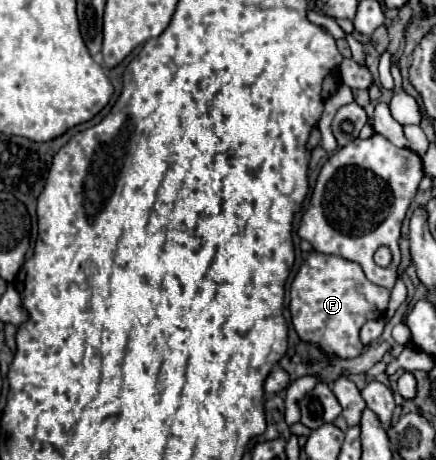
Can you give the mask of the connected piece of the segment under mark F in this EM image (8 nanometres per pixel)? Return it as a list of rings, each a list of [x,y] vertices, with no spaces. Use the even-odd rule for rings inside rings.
[[[311,251],[303,259],[289,293],[289,309],[297,335],[303,341],[321,347],[327,355],[337,355],[341,359],[351,359],[361,353],[361,325],[369,319],[383,317],[389,303],[389,291],[367,281],[357,263],[317,251]]]

